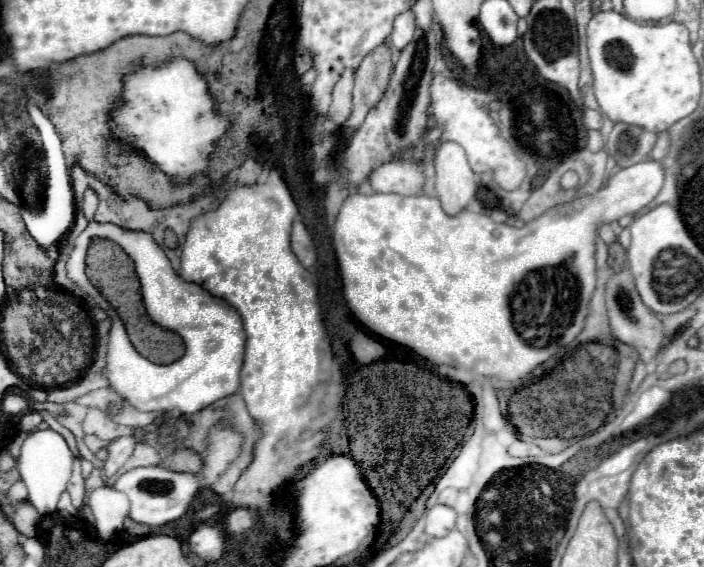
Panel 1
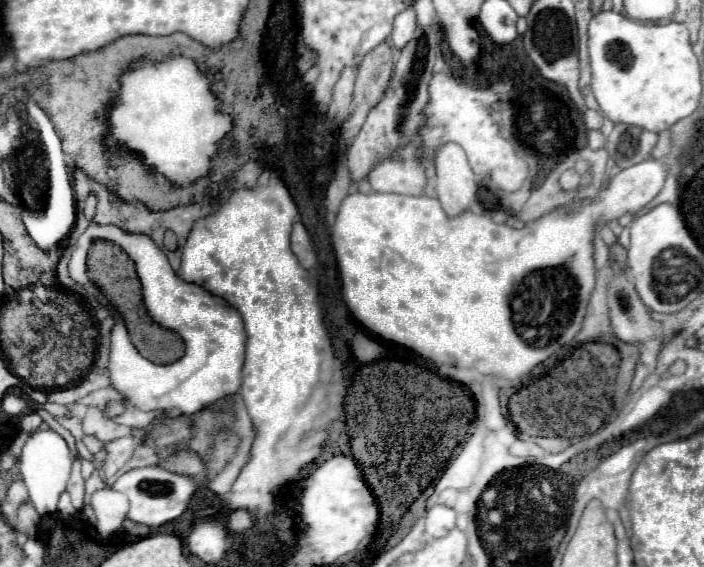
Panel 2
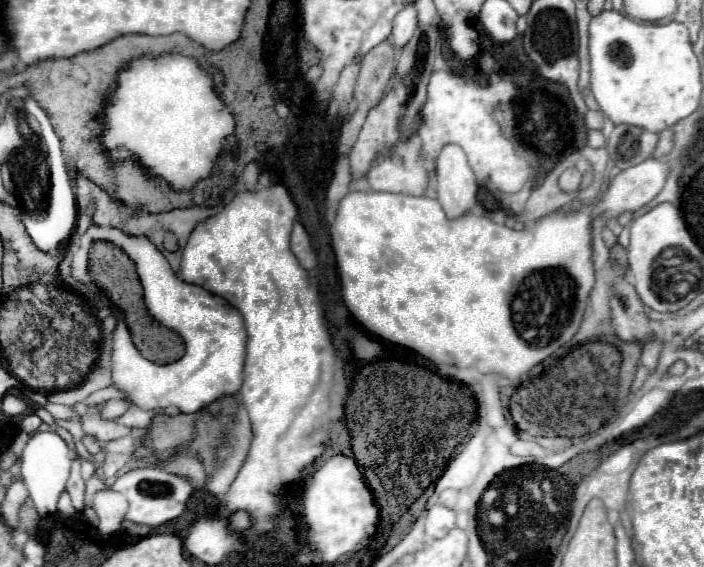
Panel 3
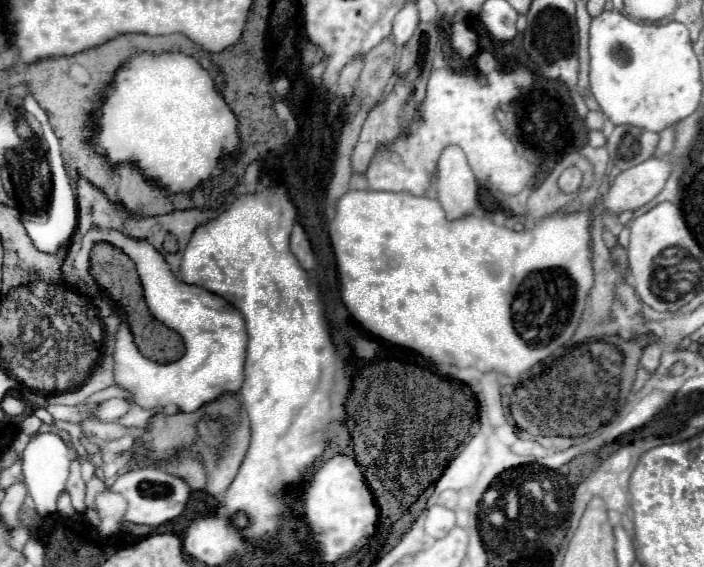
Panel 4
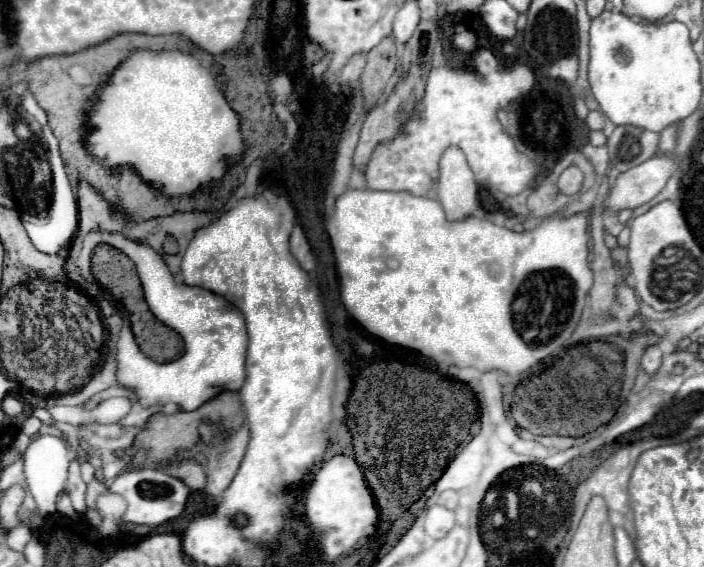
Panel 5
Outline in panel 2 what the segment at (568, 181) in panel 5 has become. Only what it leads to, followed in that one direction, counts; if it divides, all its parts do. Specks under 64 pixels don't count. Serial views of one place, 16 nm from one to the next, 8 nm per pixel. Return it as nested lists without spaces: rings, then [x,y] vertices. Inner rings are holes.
[[[574,170],[564,172],[562,178],[560,178],[560,186],[562,186],[564,190],[576,190],[576,188],[578,188],[578,182],[580,182],[580,176],[578,176]]]

